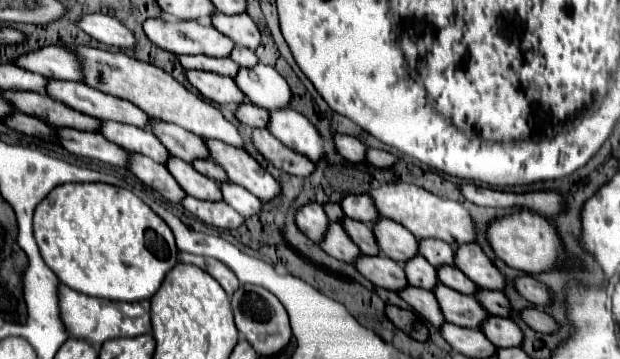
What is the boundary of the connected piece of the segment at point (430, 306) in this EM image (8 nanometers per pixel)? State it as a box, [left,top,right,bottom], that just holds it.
[399,287,445,327]

